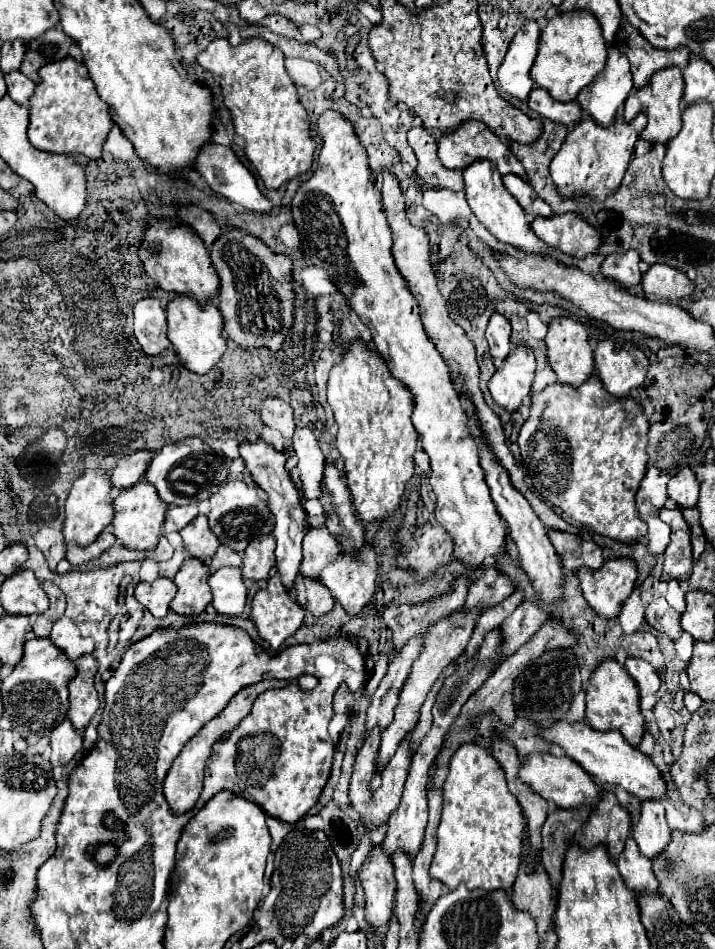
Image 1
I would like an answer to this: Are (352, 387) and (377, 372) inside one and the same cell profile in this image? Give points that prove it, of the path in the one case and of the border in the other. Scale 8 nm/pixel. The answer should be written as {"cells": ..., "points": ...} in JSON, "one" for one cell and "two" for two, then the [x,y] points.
{"cells":"one","points":[[373,392]]}

